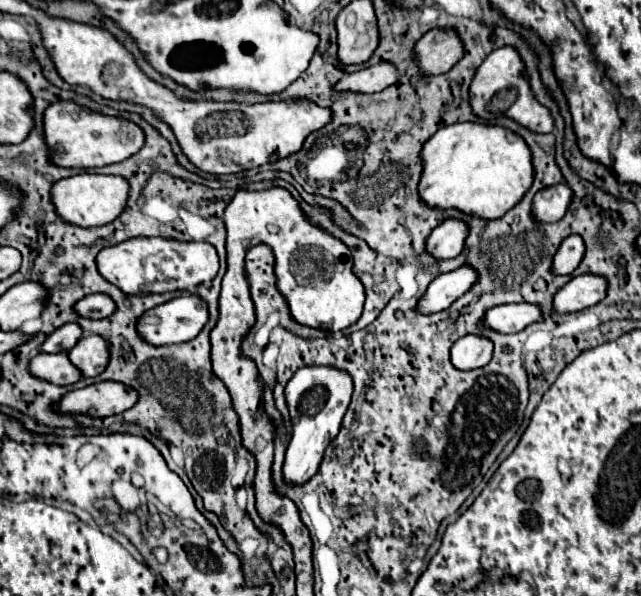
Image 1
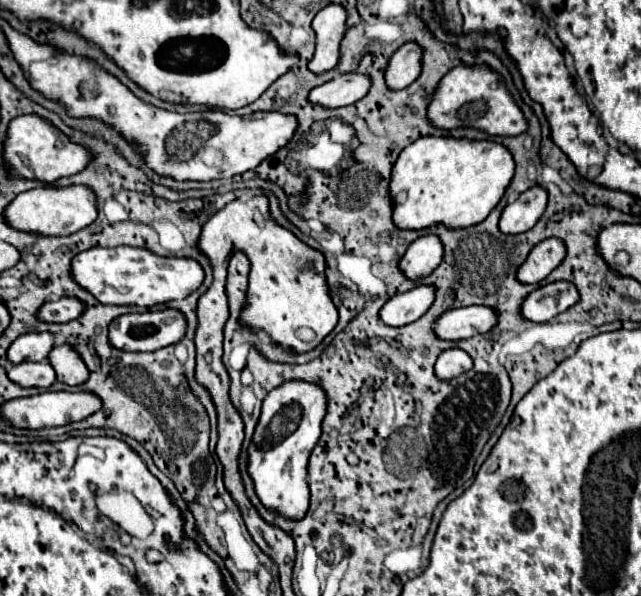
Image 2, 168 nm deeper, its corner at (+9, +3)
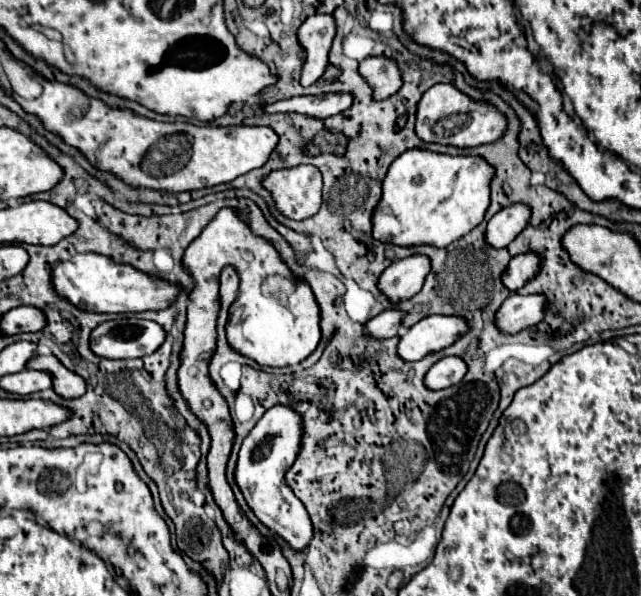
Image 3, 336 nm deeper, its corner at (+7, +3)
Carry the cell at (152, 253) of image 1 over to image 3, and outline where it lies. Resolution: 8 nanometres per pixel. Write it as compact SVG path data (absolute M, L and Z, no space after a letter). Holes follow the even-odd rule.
M77 253L67 261L55 263L51 271L51 283L57 295L61 295L73 307L93 313L131 313L165 309L179 293L179 287L173 283L165 283L147 273L141 273L131 265L113 263L105 255L97 253Z

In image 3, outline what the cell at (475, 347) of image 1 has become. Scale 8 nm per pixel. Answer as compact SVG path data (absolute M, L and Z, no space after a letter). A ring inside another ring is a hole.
M443 357L439 359L425 375L425 387L431 391L447 389L455 383L459 383L467 373L467 365L459 357Z

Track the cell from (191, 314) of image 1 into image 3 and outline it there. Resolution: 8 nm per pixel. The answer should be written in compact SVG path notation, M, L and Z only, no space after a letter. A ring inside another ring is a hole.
M123 317L121 321L105 321L91 331L89 347L105 359L135 359L151 355L165 341L165 331L155 321L139 321Z

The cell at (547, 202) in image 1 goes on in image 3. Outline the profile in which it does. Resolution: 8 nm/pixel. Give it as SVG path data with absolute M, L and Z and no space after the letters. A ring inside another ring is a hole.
M523 203L511 205L501 209L497 215L493 215L485 229L485 243L491 247L507 247L529 223L529 207Z

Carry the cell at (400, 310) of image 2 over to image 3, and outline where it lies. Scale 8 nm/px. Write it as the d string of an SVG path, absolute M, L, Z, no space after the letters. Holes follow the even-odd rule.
M387 309L383 313L379 313L377 317L369 319L365 323L365 335L373 337L373 339L387 339L387 337L395 337L399 327L401 327L401 319L403 313L397 309Z

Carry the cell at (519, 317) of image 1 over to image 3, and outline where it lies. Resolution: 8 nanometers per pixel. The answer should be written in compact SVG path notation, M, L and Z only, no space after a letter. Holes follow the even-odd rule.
M429 315L407 329L397 345L397 355L403 361L421 361L429 353L437 353L455 343L467 331L461 317Z

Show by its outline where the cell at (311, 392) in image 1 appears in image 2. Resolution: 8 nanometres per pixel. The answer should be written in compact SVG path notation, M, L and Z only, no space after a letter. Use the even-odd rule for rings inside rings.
M287 381L275 387L263 401L261 409L261 419L257 423L253 443L249 447L249 475L255 481L255 491L261 499L261 503L279 515L291 517L291 519L301 519L307 509L309 509L309 487L307 487L307 463L309 457L319 443L321 437L321 423L327 413L327 393L323 387L315 387L315 383L307 381Z

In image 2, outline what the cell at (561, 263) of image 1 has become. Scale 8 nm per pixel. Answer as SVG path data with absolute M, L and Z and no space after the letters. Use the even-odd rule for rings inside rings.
M545 239L533 247L527 261L519 267L517 279L521 283L539 283L543 281L559 263L563 263L567 255L567 247L563 247L561 239Z

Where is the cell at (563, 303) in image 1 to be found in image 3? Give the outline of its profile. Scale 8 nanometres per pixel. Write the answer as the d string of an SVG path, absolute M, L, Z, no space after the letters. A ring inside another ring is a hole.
M517 295L505 299L495 315L497 329L507 335L515 335L527 327L537 325L543 319L545 297L543 295Z

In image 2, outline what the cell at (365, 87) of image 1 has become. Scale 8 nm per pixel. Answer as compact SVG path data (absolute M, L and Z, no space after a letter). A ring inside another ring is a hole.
M343 73L335 75L335 79L311 89L309 101L335 109L343 105L351 105L367 95L371 87L371 77L361 73Z

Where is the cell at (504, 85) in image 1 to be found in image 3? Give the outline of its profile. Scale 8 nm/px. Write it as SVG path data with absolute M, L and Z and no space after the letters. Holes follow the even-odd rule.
M451 83L433 85L421 101L417 103L417 121L415 121L417 137L425 143L439 143L439 145L453 145L459 149L477 147L485 143L497 141L505 133L505 117L491 105L483 101L473 101L471 97L463 95Z

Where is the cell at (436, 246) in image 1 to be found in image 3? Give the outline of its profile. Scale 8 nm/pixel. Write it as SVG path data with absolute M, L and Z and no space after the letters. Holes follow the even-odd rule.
M411 255L399 261L393 261L379 277L379 291L391 301L399 303L411 299L421 291L427 273L431 271L431 263L425 255Z

